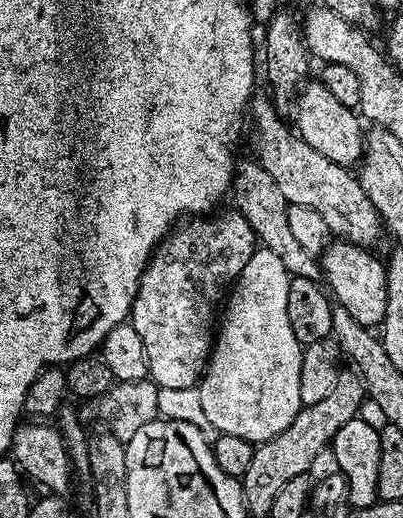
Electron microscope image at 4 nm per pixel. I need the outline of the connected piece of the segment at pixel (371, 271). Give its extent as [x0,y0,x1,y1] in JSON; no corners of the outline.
[321,239,387,327]

